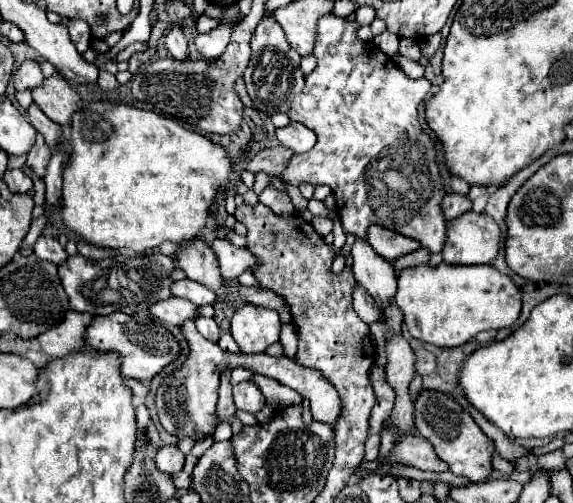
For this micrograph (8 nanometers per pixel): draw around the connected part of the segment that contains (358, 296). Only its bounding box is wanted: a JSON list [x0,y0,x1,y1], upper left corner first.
[354,285,380,325]

